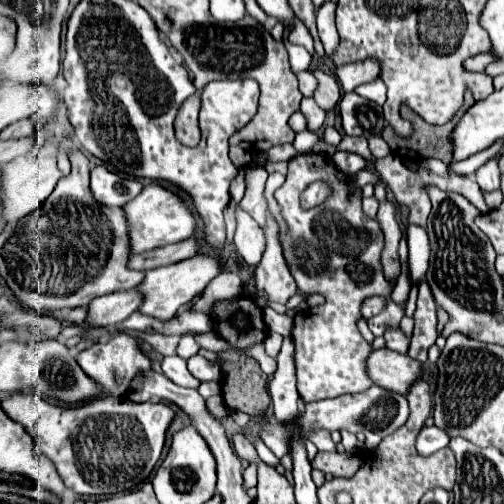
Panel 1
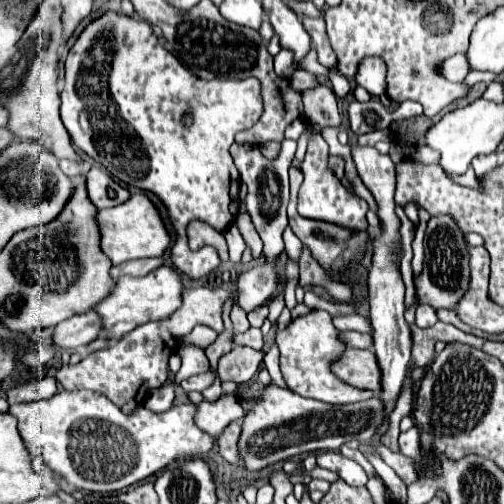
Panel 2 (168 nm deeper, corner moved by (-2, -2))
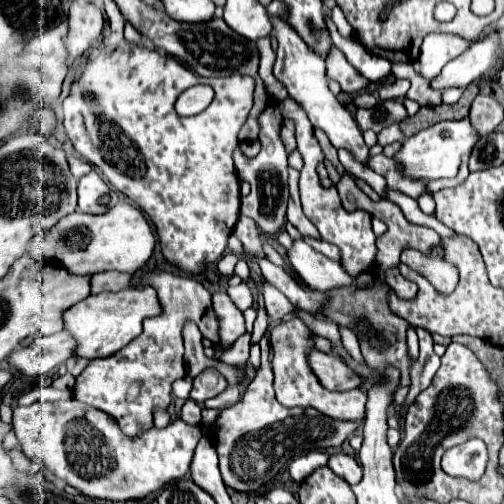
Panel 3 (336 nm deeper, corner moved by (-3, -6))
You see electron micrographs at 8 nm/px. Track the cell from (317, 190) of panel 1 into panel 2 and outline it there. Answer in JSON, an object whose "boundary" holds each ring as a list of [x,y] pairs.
{"boundary":[[[310,134],[308,136],[308,150],[306,150],[306,158],[300,166],[300,170],[304,172],[304,182],[300,186],[298,192],[298,212],[304,218],[312,218],[312,220],[322,220],[322,222],[330,222],[342,228],[348,228],[352,232],[362,232],[368,228],[366,222],[366,212],[368,212],[368,204],[346,192],[346,188],[340,184],[340,180],[334,176],[332,170],[328,170],[328,144],[324,142],[322,134]]]}

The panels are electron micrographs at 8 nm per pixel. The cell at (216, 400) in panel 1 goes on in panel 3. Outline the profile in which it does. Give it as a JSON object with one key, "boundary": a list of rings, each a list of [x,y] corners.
{"boundary":[[[39,400],[31,406],[17,406],[13,410],[13,430],[25,456],[39,460],[51,474],[81,494],[99,500],[143,500],[167,482],[187,476],[201,438],[201,428],[189,426],[181,418],[165,428],[153,426],[131,438],[119,430],[113,416],[75,400]]]}

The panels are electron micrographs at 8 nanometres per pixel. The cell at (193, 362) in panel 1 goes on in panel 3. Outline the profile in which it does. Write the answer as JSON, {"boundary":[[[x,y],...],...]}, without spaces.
{"boundary":[[[187,322],[183,330],[183,338],[185,338],[185,368],[187,374],[195,378],[199,372],[213,366],[213,360],[203,354],[203,344],[201,344],[203,336],[193,322]]]}

